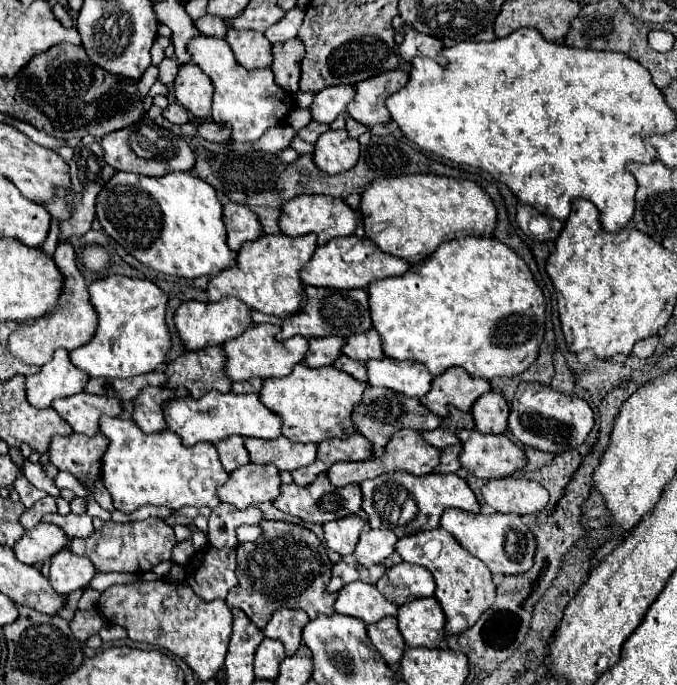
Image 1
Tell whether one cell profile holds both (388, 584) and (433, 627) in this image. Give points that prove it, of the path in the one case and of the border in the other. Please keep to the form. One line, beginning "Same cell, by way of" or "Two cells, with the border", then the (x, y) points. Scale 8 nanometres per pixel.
Two cells, with the border (398, 607), (402, 607), (403, 605), (405, 605), (405, 603), (408, 603), (413, 599), (434, 596)

